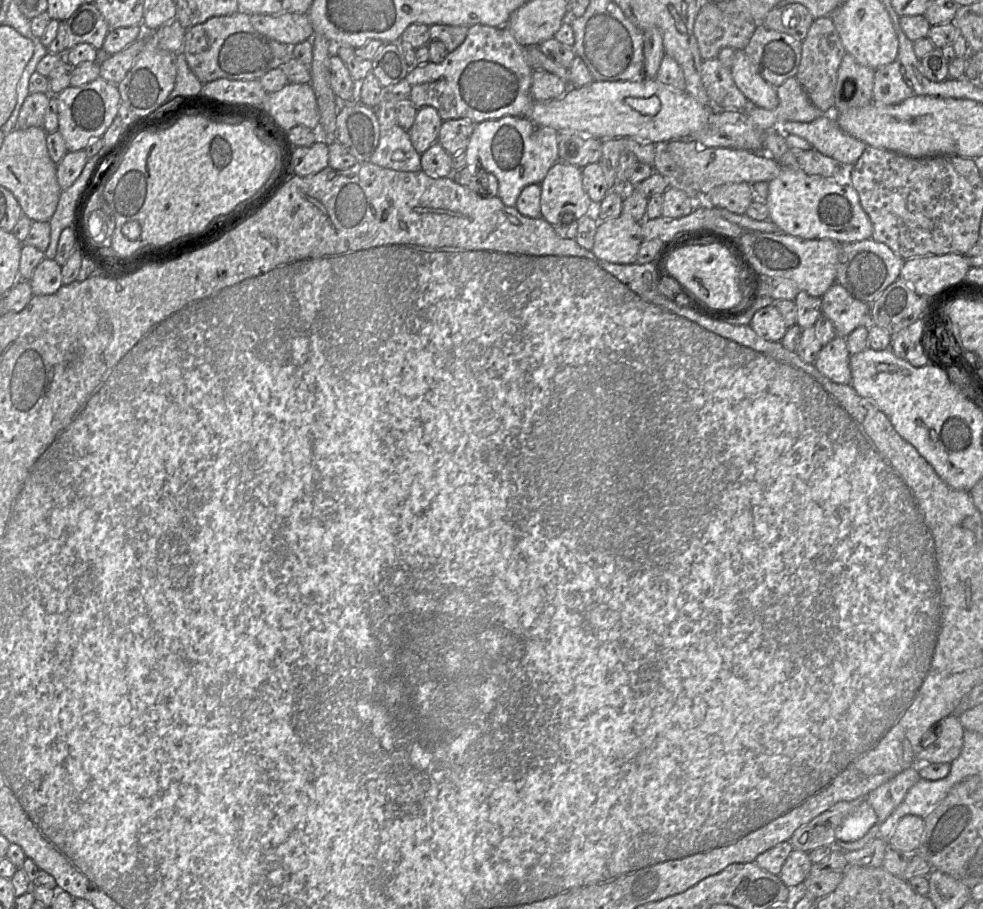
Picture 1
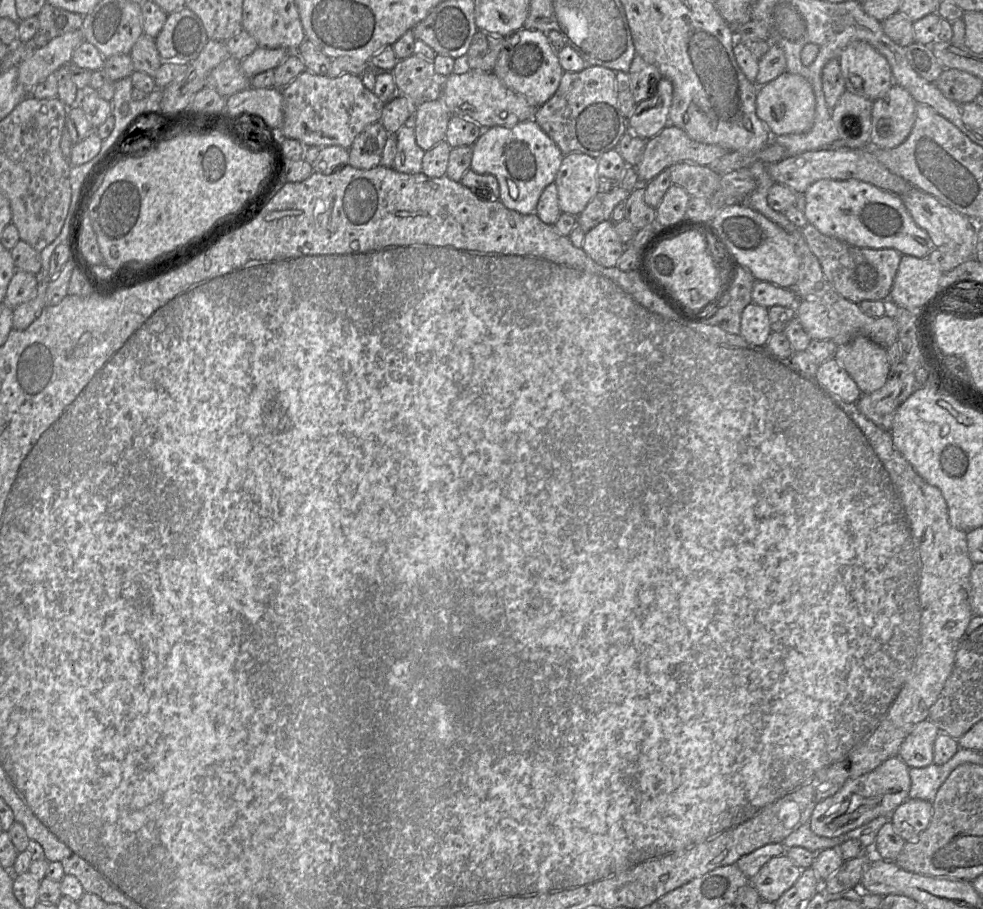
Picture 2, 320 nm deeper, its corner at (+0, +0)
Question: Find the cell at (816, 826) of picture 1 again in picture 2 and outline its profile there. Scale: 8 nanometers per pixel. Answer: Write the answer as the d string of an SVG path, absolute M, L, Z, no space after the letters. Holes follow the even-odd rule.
M899 756L891 757L871 772L848 779L838 792L822 800L809 820L811 830L820 837L835 838L879 816L889 816L909 795L909 767Z

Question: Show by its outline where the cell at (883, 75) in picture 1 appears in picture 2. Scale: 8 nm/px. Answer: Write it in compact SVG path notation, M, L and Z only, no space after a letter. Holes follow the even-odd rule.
M894 84L884 97L873 102L870 145L879 149L901 145L914 127L916 107L912 95Z

